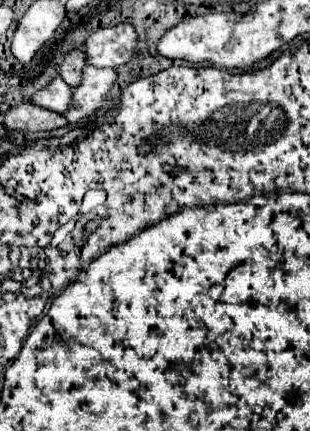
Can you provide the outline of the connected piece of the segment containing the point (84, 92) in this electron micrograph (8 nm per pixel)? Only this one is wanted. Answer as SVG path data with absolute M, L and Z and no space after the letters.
M87 65L83 73L83 83L77 89L73 89L73 105L69 107L69 113L63 113L65 119L69 123L79 123L95 111L99 111L101 107L105 107L115 83L115 69L97 69L93 65Z

